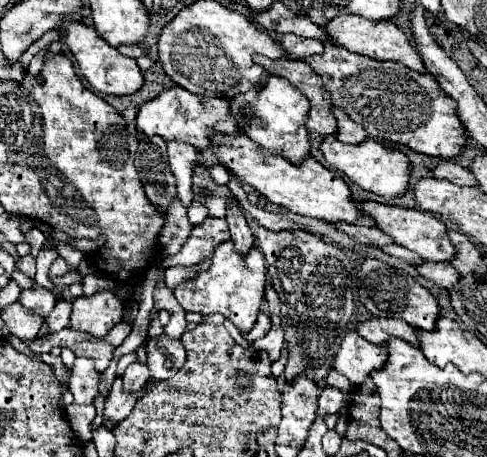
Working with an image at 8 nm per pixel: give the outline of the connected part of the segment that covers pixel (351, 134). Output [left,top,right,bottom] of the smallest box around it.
[332,109,366,145]

